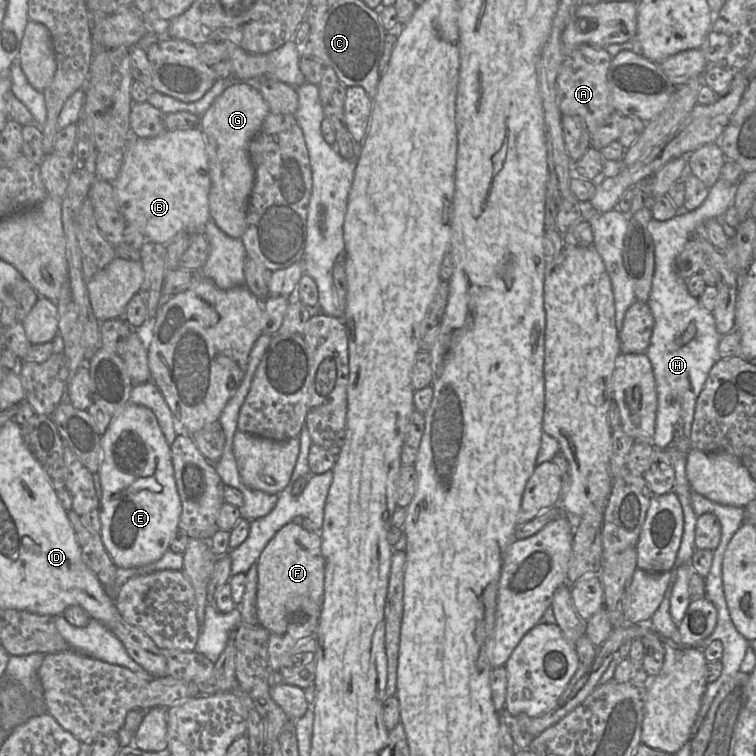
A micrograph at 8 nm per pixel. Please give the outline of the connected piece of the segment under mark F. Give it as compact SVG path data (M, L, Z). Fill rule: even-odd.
M294 522L279 529L267 543L257 560L257 619L269 633L282 635L294 613L304 613L310 619L319 620L324 600L325 561L321 552L321 537L318 532L309 532Z

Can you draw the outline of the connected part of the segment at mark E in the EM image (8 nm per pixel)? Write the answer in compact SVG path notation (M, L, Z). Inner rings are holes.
M132 402L115 415L101 437L100 535L118 568L140 567L159 560L179 529L182 505L170 446L153 411Z

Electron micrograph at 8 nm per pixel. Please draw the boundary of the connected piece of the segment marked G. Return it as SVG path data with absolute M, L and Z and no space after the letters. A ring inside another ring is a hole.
M235 82L215 99L200 117L200 129L206 140L211 187L210 219L227 236L241 238L246 228L250 194L255 181L249 145L270 113L255 82Z

